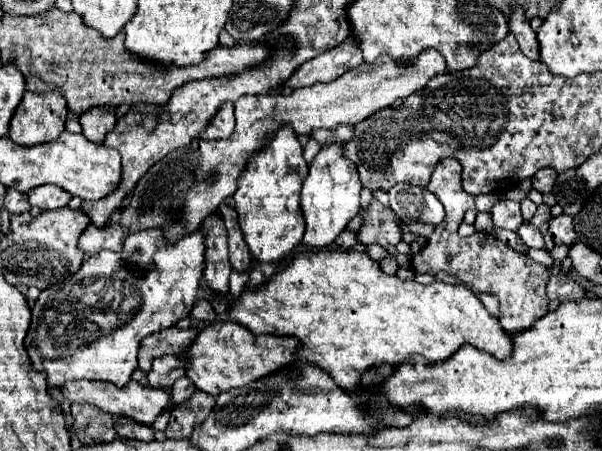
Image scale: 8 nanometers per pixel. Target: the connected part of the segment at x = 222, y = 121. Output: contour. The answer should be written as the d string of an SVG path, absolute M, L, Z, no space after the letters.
M223 102L217 110L217 114L209 120L207 128L201 132L203 140L219 140L231 136L235 118L233 118L233 102Z

